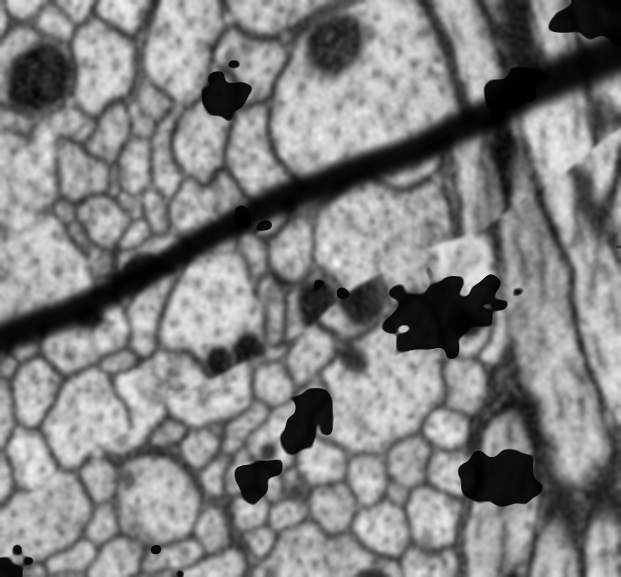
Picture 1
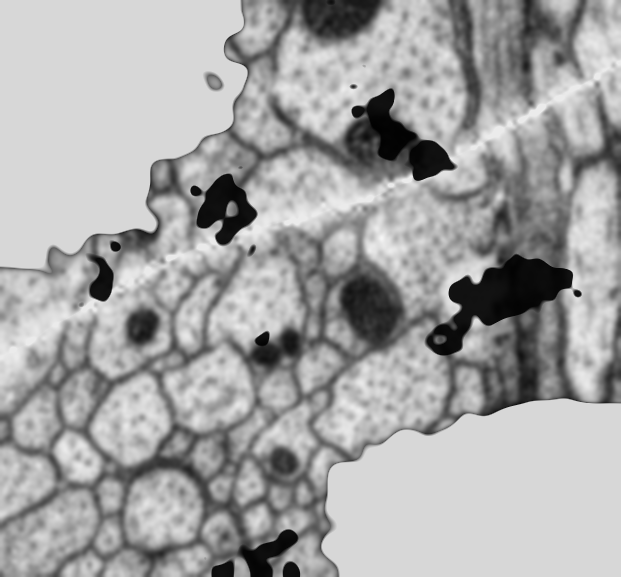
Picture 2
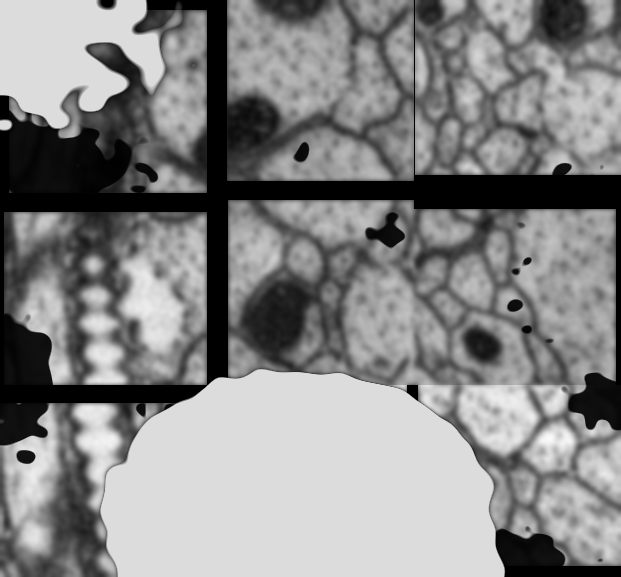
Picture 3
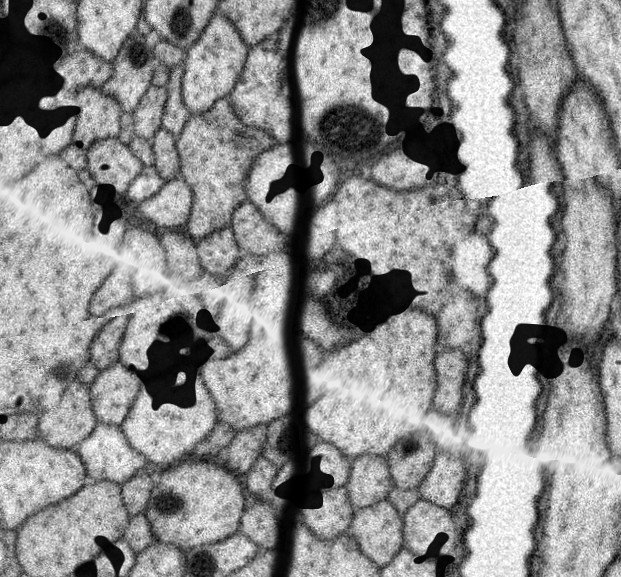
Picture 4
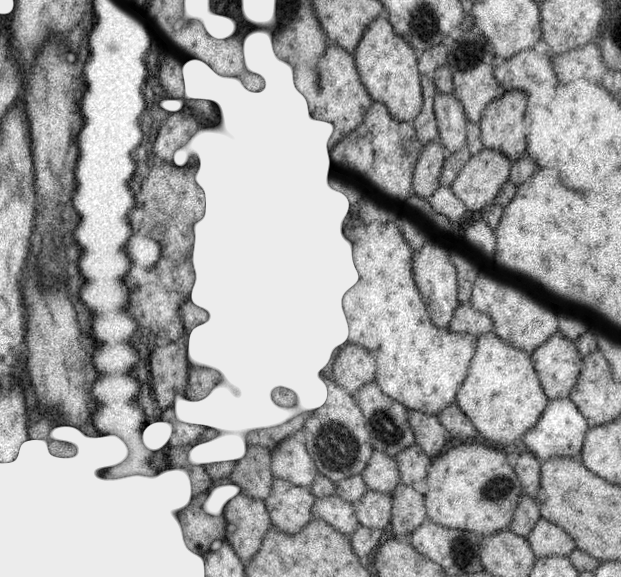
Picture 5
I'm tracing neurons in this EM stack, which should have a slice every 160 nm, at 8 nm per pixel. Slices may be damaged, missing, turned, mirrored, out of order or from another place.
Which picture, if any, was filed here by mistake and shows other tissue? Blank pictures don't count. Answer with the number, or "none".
none

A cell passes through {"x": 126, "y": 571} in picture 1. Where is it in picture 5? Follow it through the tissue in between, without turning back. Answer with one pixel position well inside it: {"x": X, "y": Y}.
{"x": 504, "y": 554}

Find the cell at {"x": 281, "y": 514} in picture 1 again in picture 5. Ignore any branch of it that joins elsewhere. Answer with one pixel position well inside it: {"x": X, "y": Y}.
{"x": 339, "y": 514}

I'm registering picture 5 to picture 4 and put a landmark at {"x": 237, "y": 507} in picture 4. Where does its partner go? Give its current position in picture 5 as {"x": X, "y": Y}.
{"x": 432, "y": 499}

